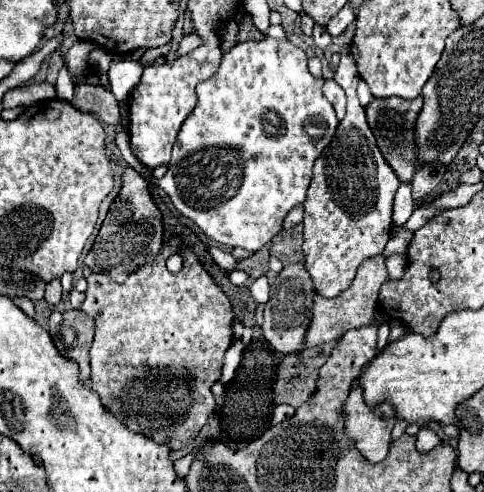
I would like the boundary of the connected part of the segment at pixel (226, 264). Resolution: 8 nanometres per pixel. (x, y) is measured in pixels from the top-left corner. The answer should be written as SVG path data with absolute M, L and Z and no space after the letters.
M211 247L209 253L211 253L211 259L213 259L221 269L225 269L225 271L233 269L235 263L237 263L237 259L235 259L231 253L225 253L225 251L217 249L217 247Z

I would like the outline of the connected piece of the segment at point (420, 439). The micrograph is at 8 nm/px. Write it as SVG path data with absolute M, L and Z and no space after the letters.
M421 427L421 431L417 433L417 449L427 453L431 451L435 445L439 443L439 437L429 429L429 427Z

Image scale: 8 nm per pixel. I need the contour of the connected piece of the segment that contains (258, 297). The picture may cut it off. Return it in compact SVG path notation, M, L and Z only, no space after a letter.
M259 277L253 281L253 285L249 287L251 291L251 297L257 301L257 303L265 303L269 299L269 283L267 283L267 277Z

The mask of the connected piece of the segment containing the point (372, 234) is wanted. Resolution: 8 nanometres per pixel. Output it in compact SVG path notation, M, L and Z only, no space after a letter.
M345 43L341 47L339 55L341 55L341 61L339 61L339 67L337 67L333 79L347 93L347 115L339 123L331 145L315 161L313 179L311 179L311 185L307 189L307 199L303 203L303 207L305 207L305 217L303 217L305 267L313 277L315 289L319 289L319 293L323 297L337 297L341 291L345 291L351 285L359 265L365 259L383 253L383 249L389 241L389 235L391 235L391 227L393 227L393 217L391 217L393 197L395 197L395 191L399 187L399 179L397 179L395 171L387 165L387 161L383 159L383 155L381 155L381 151L375 143L375 137L373 137L373 133L371 133L371 129L365 121L365 109L361 107L361 103L357 99L355 89L357 89L357 83L359 83L359 75L357 75L355 59L349 53L349 43Z

